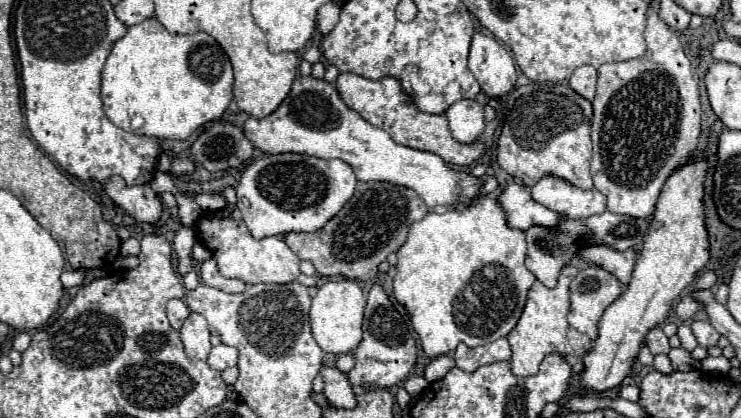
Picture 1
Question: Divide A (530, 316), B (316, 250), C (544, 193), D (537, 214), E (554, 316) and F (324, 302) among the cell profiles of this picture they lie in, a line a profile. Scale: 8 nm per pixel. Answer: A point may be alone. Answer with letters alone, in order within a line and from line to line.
A E
B
C
D
F

